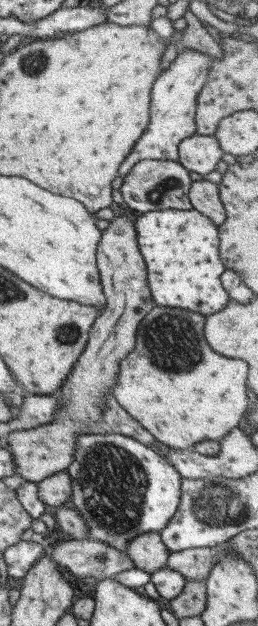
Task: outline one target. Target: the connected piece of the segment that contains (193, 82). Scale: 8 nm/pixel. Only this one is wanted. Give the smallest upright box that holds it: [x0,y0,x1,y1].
[117,48,213,177]

